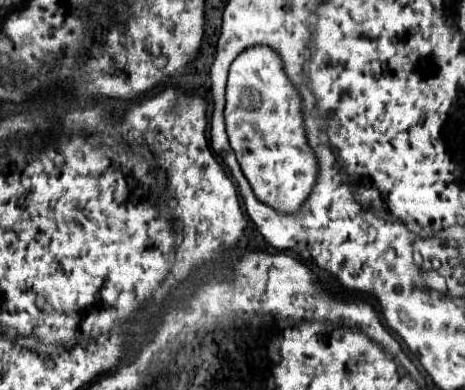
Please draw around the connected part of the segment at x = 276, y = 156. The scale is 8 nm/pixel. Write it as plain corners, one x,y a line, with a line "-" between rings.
248,48
232,62
224,118
230,146
256,198
276,210
296,212
312,192
316,158
306,142
300,96
284,74
282,62
272,48

